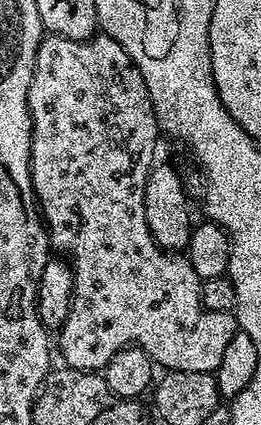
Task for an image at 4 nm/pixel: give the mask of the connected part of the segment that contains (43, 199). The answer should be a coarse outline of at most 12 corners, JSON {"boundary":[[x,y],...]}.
{"boundary":[[46,34],[33,192],[68,257],[64,366],[216,372],[233,311],[143,197],[159,128],[123,45]]}

